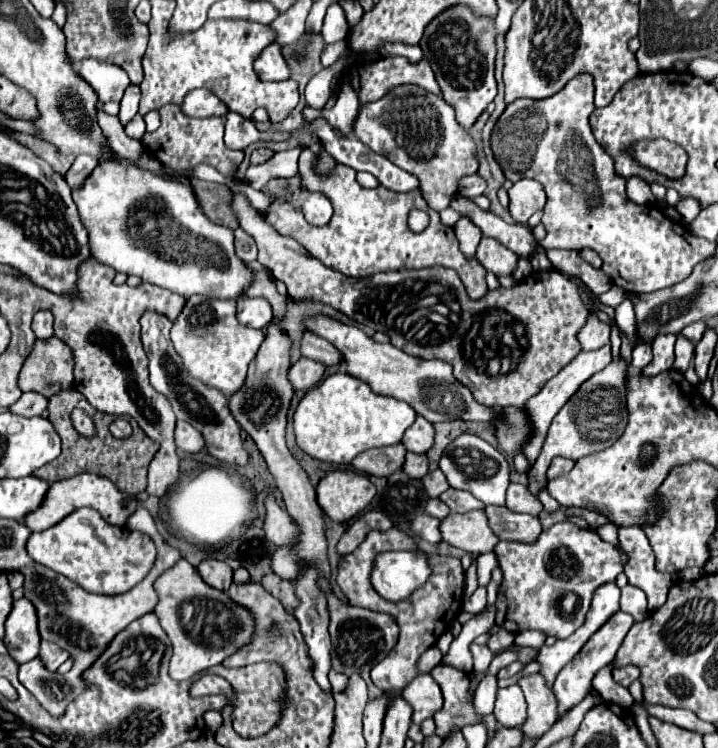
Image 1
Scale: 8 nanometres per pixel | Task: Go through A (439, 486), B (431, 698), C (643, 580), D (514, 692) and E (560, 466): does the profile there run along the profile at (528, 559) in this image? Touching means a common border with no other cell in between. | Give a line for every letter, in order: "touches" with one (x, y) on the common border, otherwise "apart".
A: apart
B: apart
C: touches (626, 554)
D: apart
E: apart

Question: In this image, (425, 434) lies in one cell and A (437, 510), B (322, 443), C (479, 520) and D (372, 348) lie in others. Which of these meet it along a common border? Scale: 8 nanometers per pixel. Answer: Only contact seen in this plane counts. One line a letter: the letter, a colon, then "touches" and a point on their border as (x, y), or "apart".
A: apart
B: touches (408, 429)
C: apart
D: touches (426, 419)

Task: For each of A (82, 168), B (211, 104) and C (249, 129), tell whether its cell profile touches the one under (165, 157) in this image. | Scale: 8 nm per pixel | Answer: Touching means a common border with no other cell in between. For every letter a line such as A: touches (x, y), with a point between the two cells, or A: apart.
A: apart
B: touches (200, 117)
C: touches (225, 142)

